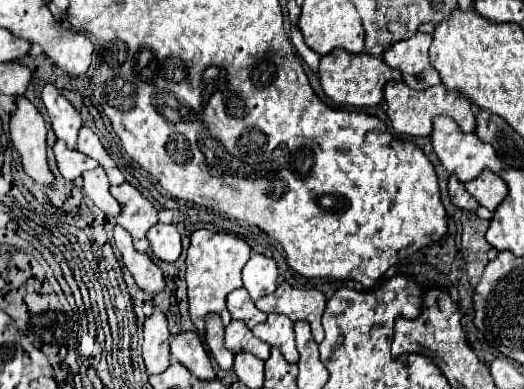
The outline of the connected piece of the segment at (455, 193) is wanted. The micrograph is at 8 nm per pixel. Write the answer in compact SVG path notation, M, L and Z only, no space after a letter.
M450 175L448 191L450 191L452 203L454 203L456 207L466 209L466 211L476 211L476 209L478 209L478 201L464 189L464 183L460 183L456 175Z

